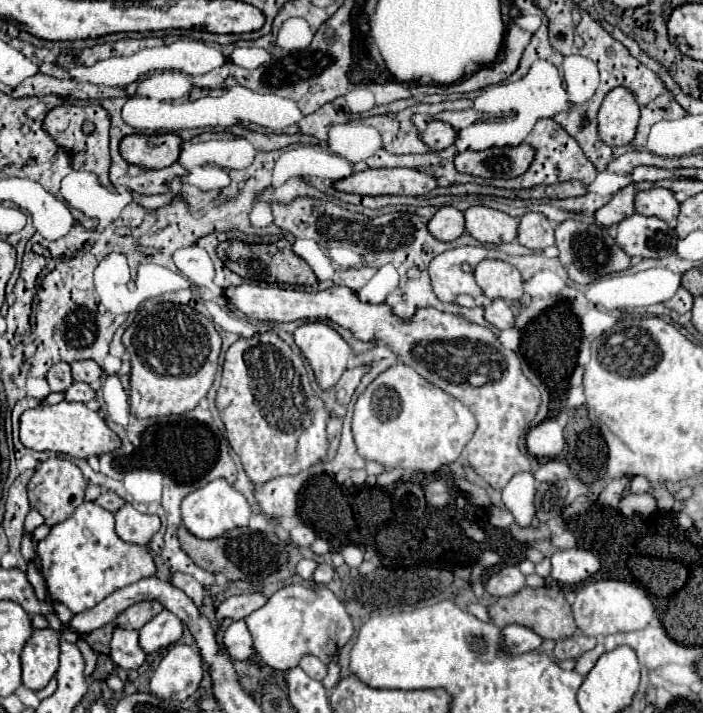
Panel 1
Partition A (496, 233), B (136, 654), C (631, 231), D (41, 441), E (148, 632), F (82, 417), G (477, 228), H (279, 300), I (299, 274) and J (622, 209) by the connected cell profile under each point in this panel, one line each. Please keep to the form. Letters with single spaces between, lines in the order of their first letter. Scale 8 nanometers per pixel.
A G
B
C
D F
E
H
I
J

